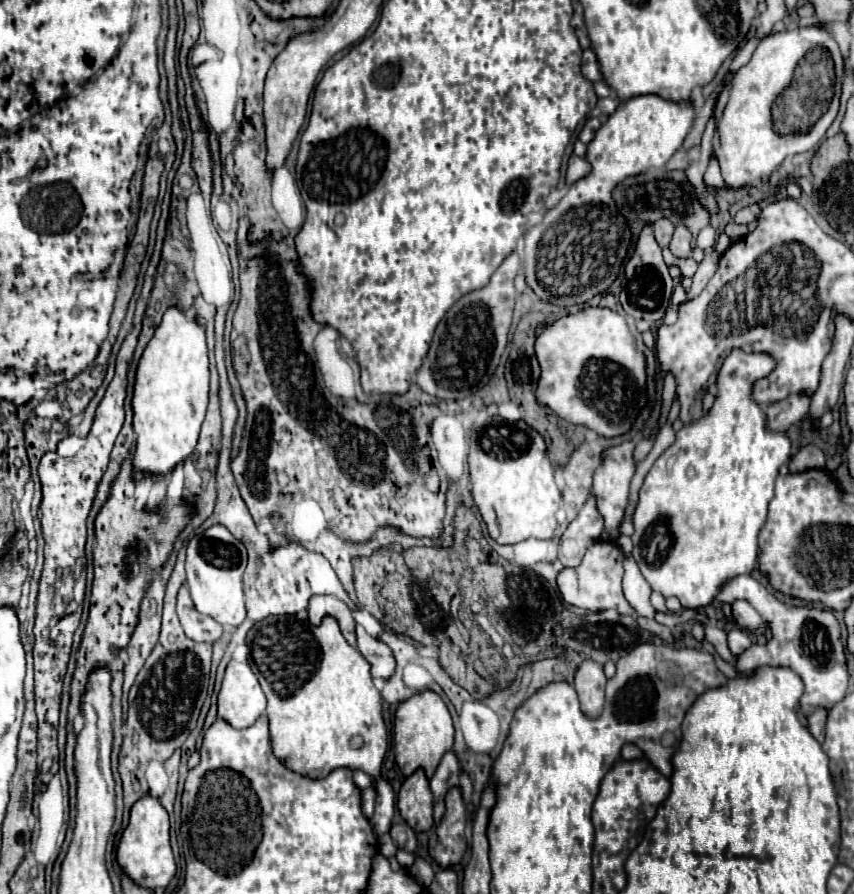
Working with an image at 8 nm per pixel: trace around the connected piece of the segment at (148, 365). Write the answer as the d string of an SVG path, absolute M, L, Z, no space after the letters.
M171 307L167 309L167 313L163 315L163 321L161 325L155 329L155 335L153 339L149 341L149 345L145 347L141 359L139 359L139 365L137 365L137 375L135 375L135 385L133 385L133 401L131 401L131 407L133 407L133 431L137 435L135 439L135 451L133 451L133 473L147 473L147 475L167 475L171 473L179 463L183 463L195 449L195 443L197 443L197 437L199 437L199 427L205 419L205 409L207 409L207 393L209 393L209 361L207 361L207 345L205 345L205 329L203 325L199 325L195 319L189 319L183 311L179 311L177 307Z

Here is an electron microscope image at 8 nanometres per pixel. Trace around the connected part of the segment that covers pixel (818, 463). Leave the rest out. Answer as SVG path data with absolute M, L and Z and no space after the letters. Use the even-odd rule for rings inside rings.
M805 445L799 449L799 453L789 461L791 473L803 473L809 469L823 469L825 467L825 455L815 445Z

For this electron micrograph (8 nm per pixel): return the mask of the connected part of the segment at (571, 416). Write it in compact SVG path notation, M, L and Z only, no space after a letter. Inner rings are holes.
M601 307L583 309L583 311L579 311L579 313L567 315L567 317L563 317L563 319L555 321L553 325L549 325L549 327L539 335L539 339L537 339L537 343L535 343L535 353L537 353L539 365L541 365L541 379L539 379L539 385L537 385L537 399L539 399L539 403L551 407L551 409L553 409L559 417L563 417L565 421L569 421L569 423L573 423L573 425L583 425L583 427L587 427L587 429L591 429L591 431L595 431L597 435L607 437L607 439L619 437L619 435L625 435L625 433L631 431L631 427L633 427L633 423L635 423L639 411L647 405L647 367L645 367L645 365L647 365L647 359L645 359L643 351L637 347L637 341L635 341L635 337L631 335L625 317L621 317L619 313L615 313L615 311L611 311L611 309L601 309Z

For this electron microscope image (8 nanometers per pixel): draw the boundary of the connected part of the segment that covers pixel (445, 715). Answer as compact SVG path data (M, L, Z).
M421 691L401 703L395 713L395 727L393 727L393 751L395 761L403 775L411 775L417 769L423 769L425 775L431 779L441 757L451 751L453 747L453 723L443 699L433 691Z

